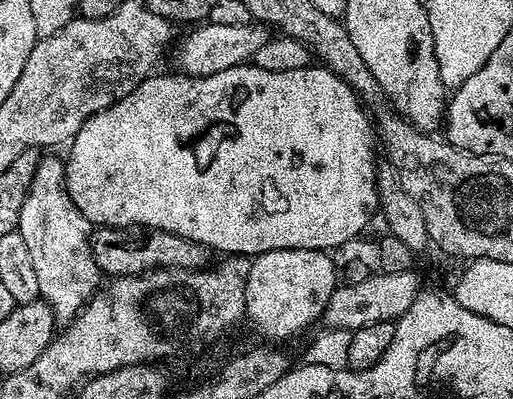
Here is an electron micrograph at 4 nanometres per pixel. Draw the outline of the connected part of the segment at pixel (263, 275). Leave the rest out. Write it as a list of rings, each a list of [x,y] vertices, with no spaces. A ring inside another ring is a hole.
[[[323,250],[307,251],[308,262],[268,262],[272,260],[256,260],[246,280],[244,295],[246,308],[244,309],[247,321],[261,334],[261,339],[272,344],[284,344],[287,338],[296,338],[307,326],[319,323],[324,316],[324,309],[328,307],[330,296],[338,285],[338,266],[332,263],[333,255]]]

